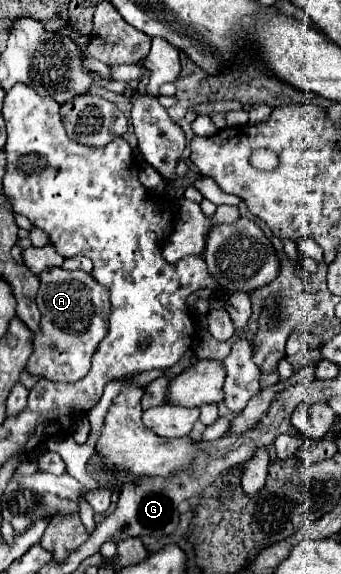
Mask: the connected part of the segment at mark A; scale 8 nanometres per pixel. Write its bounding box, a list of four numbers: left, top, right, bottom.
[27,268,109,382]

